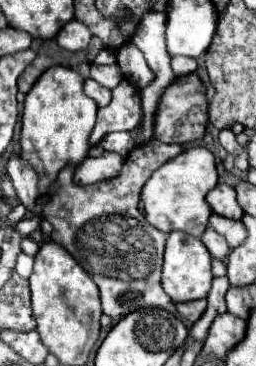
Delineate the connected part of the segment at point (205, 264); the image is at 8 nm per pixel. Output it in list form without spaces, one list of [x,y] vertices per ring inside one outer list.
[[[174,231],[168,235],[166,253],[164,253],[164,269],[162,269],[162,287],[174,303],[204,299],[208,295],[210,285],[212,285],[210,261],[212,257],[200,239],[186,235],[184,231]]]

